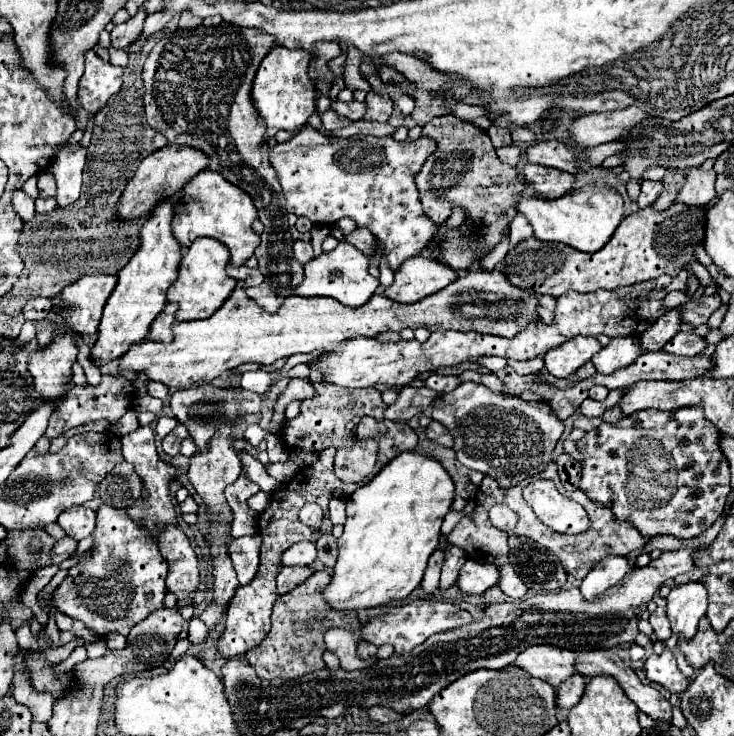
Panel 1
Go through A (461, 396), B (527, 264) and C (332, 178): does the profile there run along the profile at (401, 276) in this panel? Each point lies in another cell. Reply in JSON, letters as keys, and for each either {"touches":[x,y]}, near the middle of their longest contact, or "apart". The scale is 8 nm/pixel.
{"A":"apart","B":"apart","C":{"touches":[406,259]}}

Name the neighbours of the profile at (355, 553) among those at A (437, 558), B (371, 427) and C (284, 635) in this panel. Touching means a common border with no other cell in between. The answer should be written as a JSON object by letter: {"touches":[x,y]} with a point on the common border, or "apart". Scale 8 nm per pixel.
{"A":{"touches":[425,567]},"B":{"touches":[392,459]},"C":{"touches":[330,604]}}

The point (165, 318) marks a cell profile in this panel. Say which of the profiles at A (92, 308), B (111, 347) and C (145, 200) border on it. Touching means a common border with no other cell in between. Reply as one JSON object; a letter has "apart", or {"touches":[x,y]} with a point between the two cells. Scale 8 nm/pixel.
{"A":"apart","B":{"touches":[154,319]},"C":"apart"}

